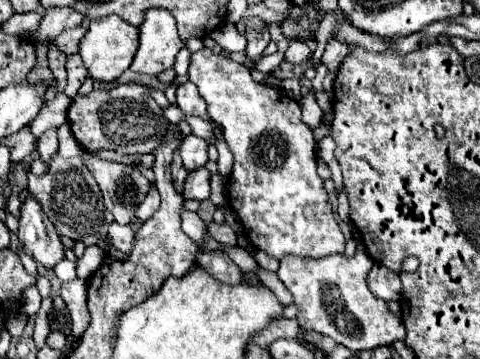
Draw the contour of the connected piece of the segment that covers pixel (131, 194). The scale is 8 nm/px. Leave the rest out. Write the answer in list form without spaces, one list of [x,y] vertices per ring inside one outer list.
[[[82,152],[82,160],[100,184],[104,204],[114,214],[114,220],[118,224],[130,224],[138,204],[150,188],[150,182],[138,172],[138,168],[102,160],[90,152]]]

